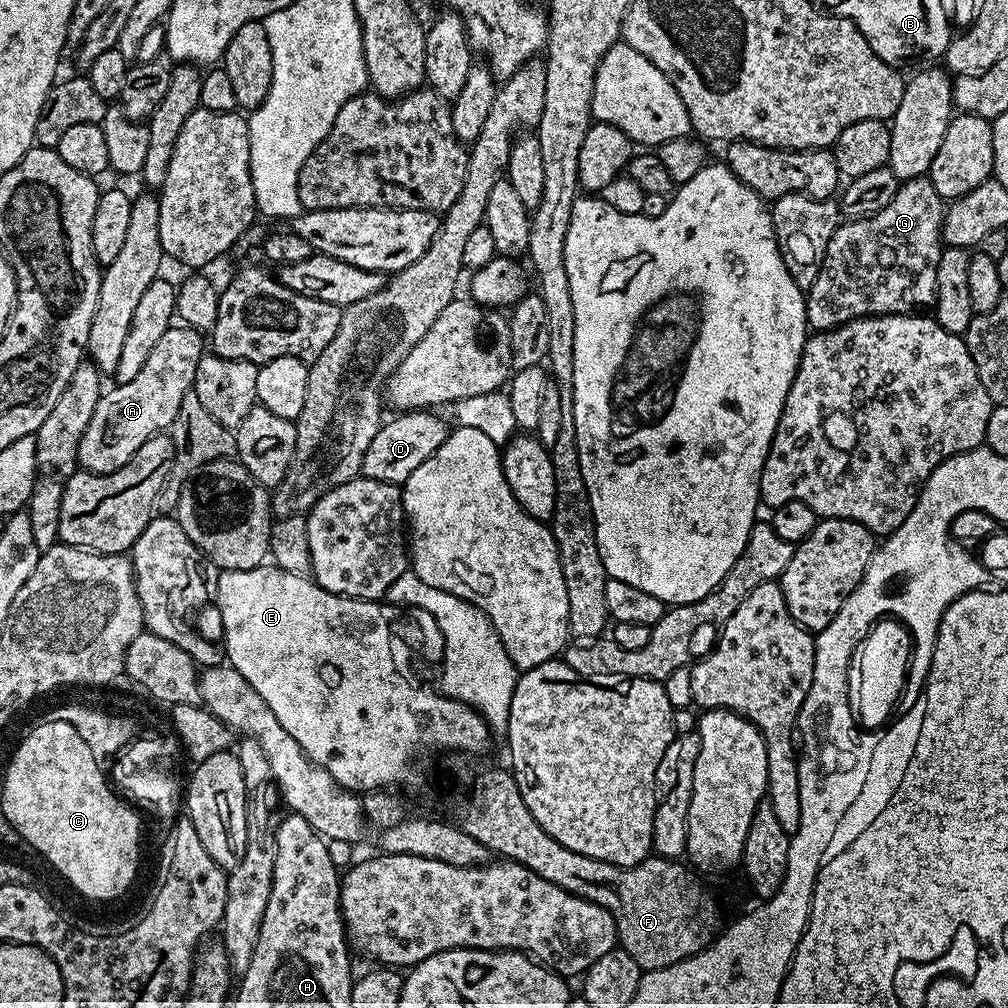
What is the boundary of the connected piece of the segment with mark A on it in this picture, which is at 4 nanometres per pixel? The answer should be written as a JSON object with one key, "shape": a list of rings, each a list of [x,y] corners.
{"shape":[[[173,326],[162,334],[162,338],[150,350],[150,358],[146,358],[146,366],[131,382],[116,384],[112,389],[105,391],[100,397],[98,406],[94,408],[94,418],[90,418],[90,426],[86,426],[86,434],[82,434],[82,442],[76,451],[76,460],[79,467],[86,472],[113,472],[130,458],[152,436],[161,435],[165,430],[171,429],[174,414],[178,414],[178,406],[182,406],[182,398],[193,391],[196,382],[196,371],[200,357],[205,355],[206,340],[196,329],[187,326]]]}

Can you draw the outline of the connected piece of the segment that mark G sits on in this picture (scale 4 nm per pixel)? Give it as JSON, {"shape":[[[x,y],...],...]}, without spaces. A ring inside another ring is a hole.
{"shape":[[[923,175],[903,181],[894,198],[878,214],[841,222],[826,246],[822,270],[818,270],[814,286],[806,292],[804,305],[809,329],[825,332],[863,316],[898,316],[931,309],[936,303],[945,207],[946,201],[934,190],[927,175]]]}

